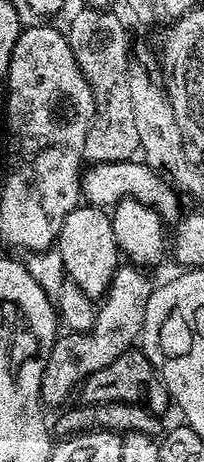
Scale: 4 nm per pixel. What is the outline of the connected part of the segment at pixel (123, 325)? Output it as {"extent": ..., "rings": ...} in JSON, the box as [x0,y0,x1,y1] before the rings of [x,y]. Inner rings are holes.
{"extent":[41,262,155,405],"rings":[[[128,262],[122,263],[114,273],[103,299],[96,305],[97,317],[92,332],[70,332],[58,335],[51,346],[51,354],[45,363],[41,379],[41,403],[64,405],[69,395],[78,391],[87,377],[95,374],[95,370],[103,370],[103,366],[115,362],[119,354],[130,351],[138,343],[145,307],[155,287],[149,281],[150,273]]]}

